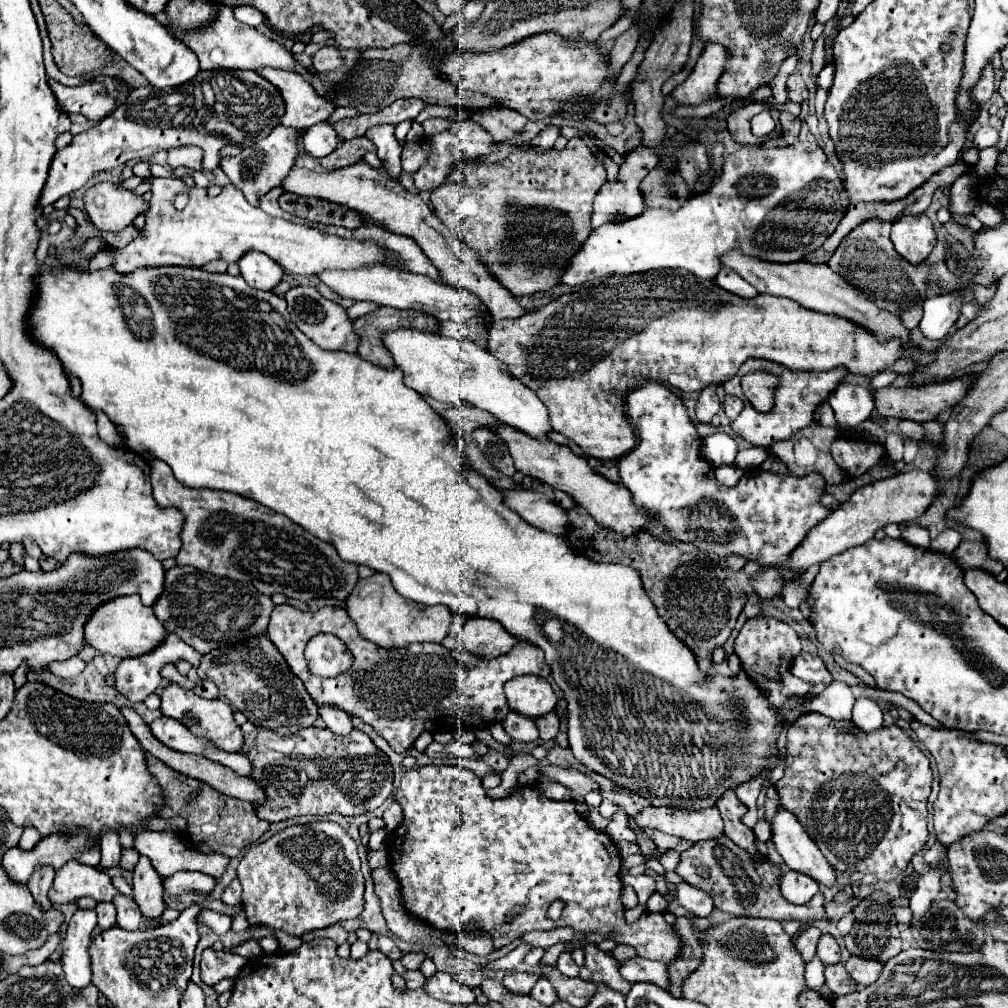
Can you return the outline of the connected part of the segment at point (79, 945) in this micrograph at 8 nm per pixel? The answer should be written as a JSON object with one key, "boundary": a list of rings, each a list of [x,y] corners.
{"boundary":[[[76,910],[68,924],[68,934],[62,940],[62,968],[66,982],[72,988],[86,988],[92,980],[92,958],[88,946],[92,942],[92,930],[96,928],[94,910]]]}

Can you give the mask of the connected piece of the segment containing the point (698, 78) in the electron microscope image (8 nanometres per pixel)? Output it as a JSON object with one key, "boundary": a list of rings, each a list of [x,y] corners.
{"boundary":[[[708,42],[692,74],[684,84],[680,84],[672,92],[672,98],[678,104],[686,104],[686,106],[700,106],[704,102],[716,100],[718,82],[726,62],[728,62],[728,50],[718,42]]]}

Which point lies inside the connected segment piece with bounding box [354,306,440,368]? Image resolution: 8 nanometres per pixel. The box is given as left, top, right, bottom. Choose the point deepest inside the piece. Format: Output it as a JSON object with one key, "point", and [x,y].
{"point":[370,328]}

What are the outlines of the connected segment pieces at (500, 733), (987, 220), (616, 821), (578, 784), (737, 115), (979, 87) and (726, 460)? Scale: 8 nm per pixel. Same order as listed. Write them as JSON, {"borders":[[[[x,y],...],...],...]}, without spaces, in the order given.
{"borders":[[[[500,722],[493,723],[493,724],[491,724],[489,729],[490,729],[490,733],[491,733],[492,737],[496,741],[498,741],[504,745],[507,745],[512,741],[512,738],[510,738],[510,736],[504,730],[502,723],[500,723]]],[[[978,202],[978,206],[974,208],[974,216],[984,224],[984,226],[996,226],[998,222],[1002,222],[1002,212],[996,208],[996,206],[992,206],[992,204],[988,204],[988,202]]],[[[618,810],[610,824],[607,826],[605,833],[611,838],[614,843],[620,841],[636,842],[636,834],[632,828],[628,828],[628,820],[626,820],[626,812]]],[[[548,764],[548,766],[544,766],[544,776],[568,786],[572,796],[576,796],[576,794],[584,796],[586,792],[598,788],[598,784],[588,774],[582,774],[580,770],[574,770],[574,768],[568,770],[568,768],[560,768],[560,766]]],[[[754,104],[754,106],[744,106],[734,110],[728,116],[728,130],[732,134],[732,138],[738,144],[758,144],[758,138],[752,134],[750,130],[750,120],[752,116],[756,116],[758,112],[762,112],[762,104]]],[[[988,64],[988,66],[984,68],[982,80],[980,80],[980,82],[976,84],[976,88],[974,88],[974,98],[976,98],[976,104],[980,104],[980,102],[986,102],[986,100],[990,100],[990,96],[994,94],[994,88],[994,66],[992,66],[992,64]]],[[[716,432],[702,440],[702,454],[714,466],[734,464],[734,458],[738,454],[738,444],[732,436],[728,436],[724,432]]]]}

